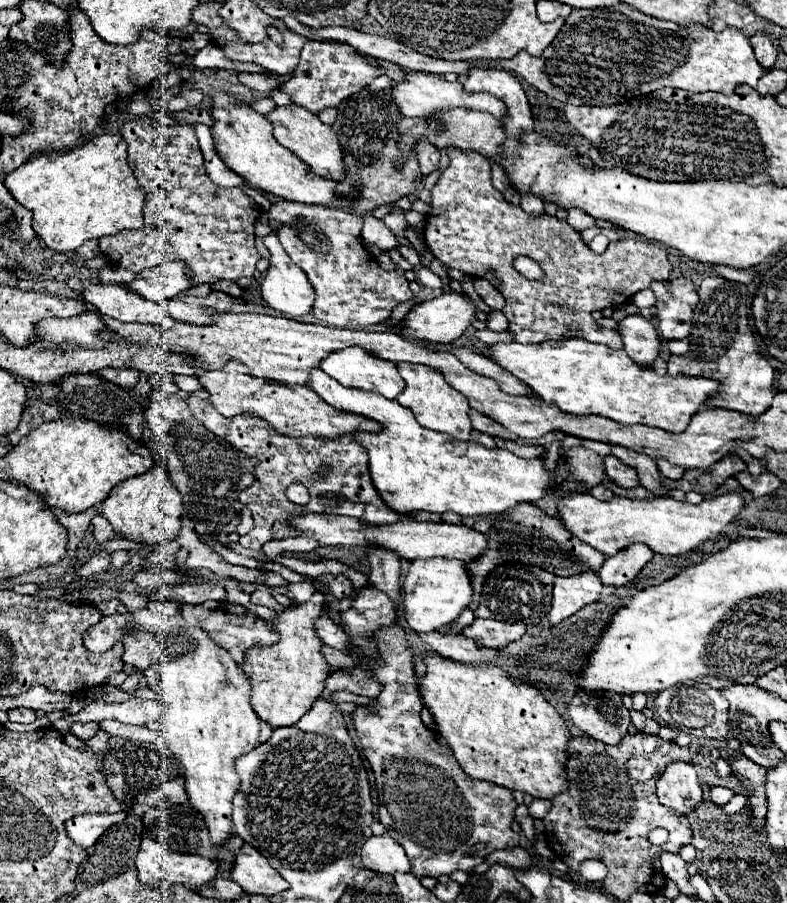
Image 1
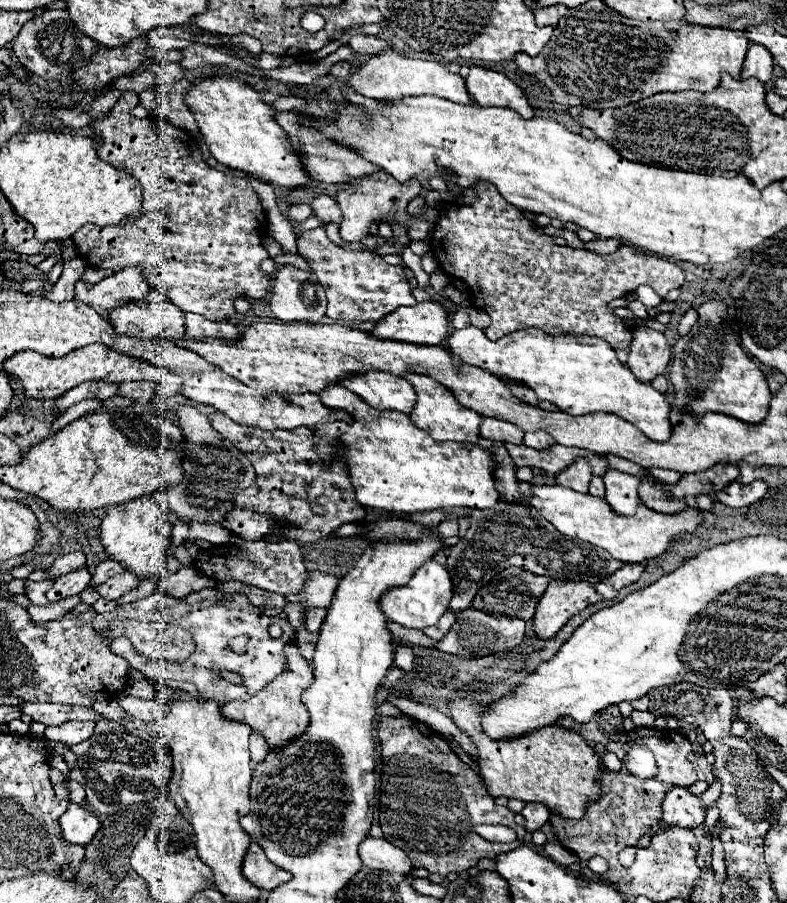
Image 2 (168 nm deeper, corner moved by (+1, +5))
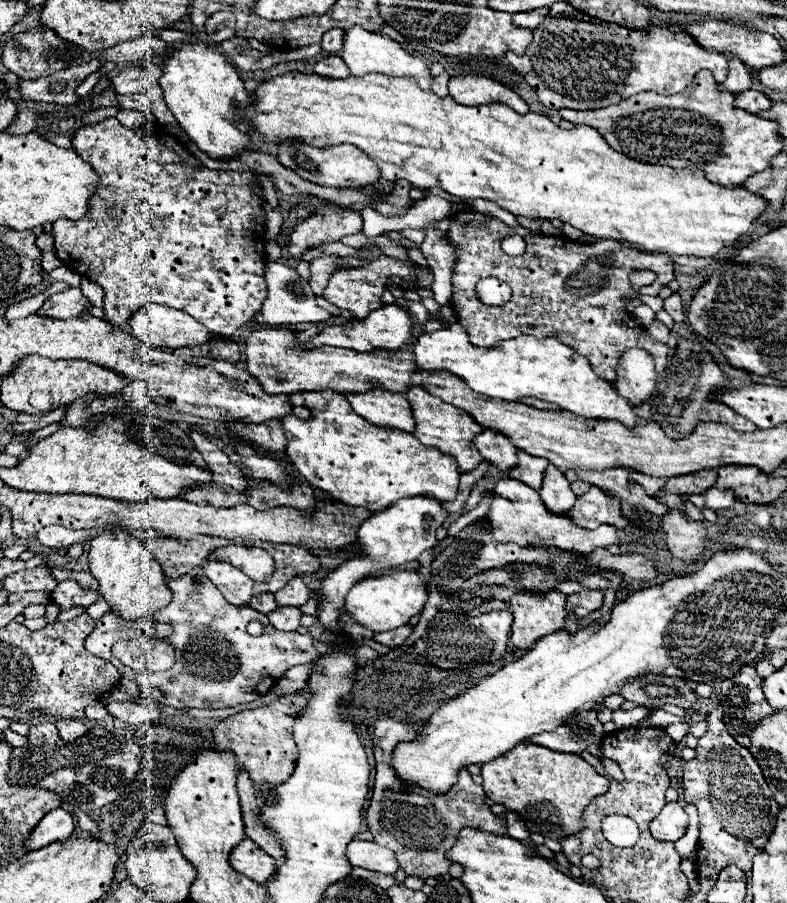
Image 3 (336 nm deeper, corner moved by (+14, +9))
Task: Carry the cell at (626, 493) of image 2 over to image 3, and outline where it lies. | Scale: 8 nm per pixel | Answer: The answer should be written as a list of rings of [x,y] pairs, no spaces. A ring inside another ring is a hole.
[[[596,485],[576,499],[576,505],[570,509],[570,517],[584,529],[596,529],[602,523],[610,523],[620,529],[628,525],[628,519],[622,515],[620,501],[616,501],[604,489],[596,489]]]

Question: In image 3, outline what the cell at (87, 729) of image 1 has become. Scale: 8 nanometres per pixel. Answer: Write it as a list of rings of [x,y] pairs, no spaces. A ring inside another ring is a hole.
[[[58,719],[56,729],[64,741],[74,741],[88,731],[88,727],[80,719]]]

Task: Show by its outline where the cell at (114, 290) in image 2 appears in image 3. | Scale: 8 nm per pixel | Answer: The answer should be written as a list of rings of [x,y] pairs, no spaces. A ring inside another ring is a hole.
[[[70,287],[66,291],[56,293],[50,299],[46,299],[38,313],[56,317],[56,319],[70,319],[70,317],[80,315],[86,309],[90,309],[90,305],[88,305],[88,299],[82,295],[80,287]]]

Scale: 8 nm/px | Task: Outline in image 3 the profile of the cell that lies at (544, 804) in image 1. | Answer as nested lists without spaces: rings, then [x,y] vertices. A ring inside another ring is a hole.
[[[508,811],[506,813],[506,823],[508,823],[508,835],[512,837],[512,839],[518,839],[518,841],[524,841],[524,839],[528,839],[528,829],[526,829],[526,825],[524,825],[524,819],[518,815],[518,813],[512,813],[512,811]]]

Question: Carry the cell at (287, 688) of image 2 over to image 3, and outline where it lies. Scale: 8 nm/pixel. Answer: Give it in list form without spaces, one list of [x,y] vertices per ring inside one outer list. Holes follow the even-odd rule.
[[[302,693],[278,695],[276,701],[264,707],[246,709],[226,719],[220,719],[218,725],[214,727],[216,749],[232,749],[236,755],[236,763],[250,773],[256,789],[260,789],[260,783],[268,783],[274,787],[290,777],[296,763],[292,721],[300,711],[300,705],[304,705],[304,699],[306,697]]]

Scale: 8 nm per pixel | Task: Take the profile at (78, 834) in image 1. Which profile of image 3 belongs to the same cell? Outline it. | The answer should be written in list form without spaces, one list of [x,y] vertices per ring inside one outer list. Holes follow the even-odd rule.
[[[58,807],[36,825],[36,829],[32,831],[32,835],[28,839],[28,847],[40,849],[40,847],[52,845],[56,841],[64,841],[64,839],[72,837],[74,827],[76,827],[74,817],[68,811],[64,811],[62,807]]]

